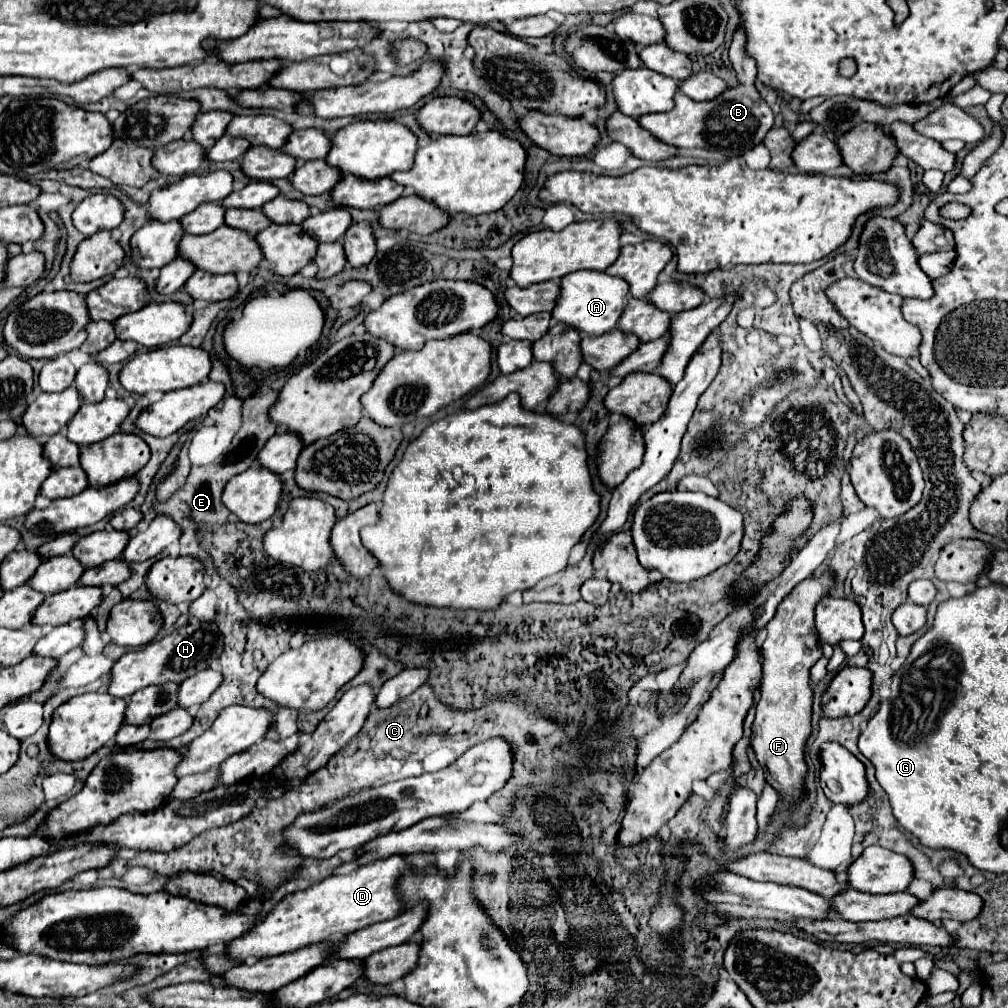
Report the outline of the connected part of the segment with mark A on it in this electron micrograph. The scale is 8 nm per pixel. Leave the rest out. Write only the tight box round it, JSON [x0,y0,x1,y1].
[552,271,630,335]

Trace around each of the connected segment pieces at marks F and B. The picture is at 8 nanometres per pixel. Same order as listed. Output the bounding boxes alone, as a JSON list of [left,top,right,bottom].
[[752,569,834,797],[640,27,774,157]]

